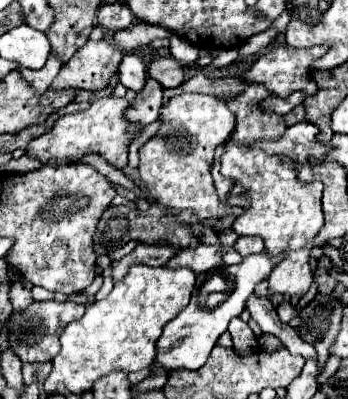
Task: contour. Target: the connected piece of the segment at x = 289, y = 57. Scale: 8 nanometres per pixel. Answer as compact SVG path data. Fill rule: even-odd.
M313 46L313 48L303 48L303 50L295 50L295 48L277 48L277 50L271 50L263 56L259 56L251 68L245 72L245 78L249 82L259 82L259 84L265 84L269 92L273 92L275 96L279 98L285 98L297 90L305 92L307 96L311 94L317 94L317 84L313 82L313 76L311 76L311 62L321 58L325 52L329 50L329 46Z

